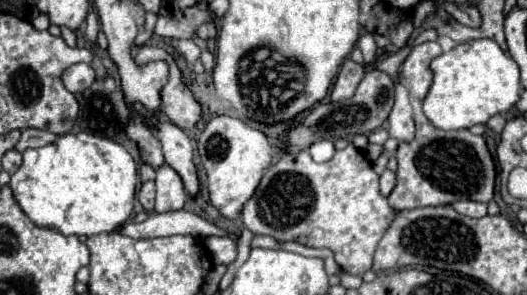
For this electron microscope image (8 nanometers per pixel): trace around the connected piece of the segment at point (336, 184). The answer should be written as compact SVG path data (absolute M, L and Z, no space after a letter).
M353 143L337 151L327 163L315 163L309 151L287 153L275 165L271 165L241 211L245 227L253 235L269 235L277 241L297 241L307 247L327 247L335 253L339 267L351 275L363 275L373 265L373 255L379 239L387 231L395 217L395 211L387 203L387 197L379 193L379 175L373 171L369 159Z

